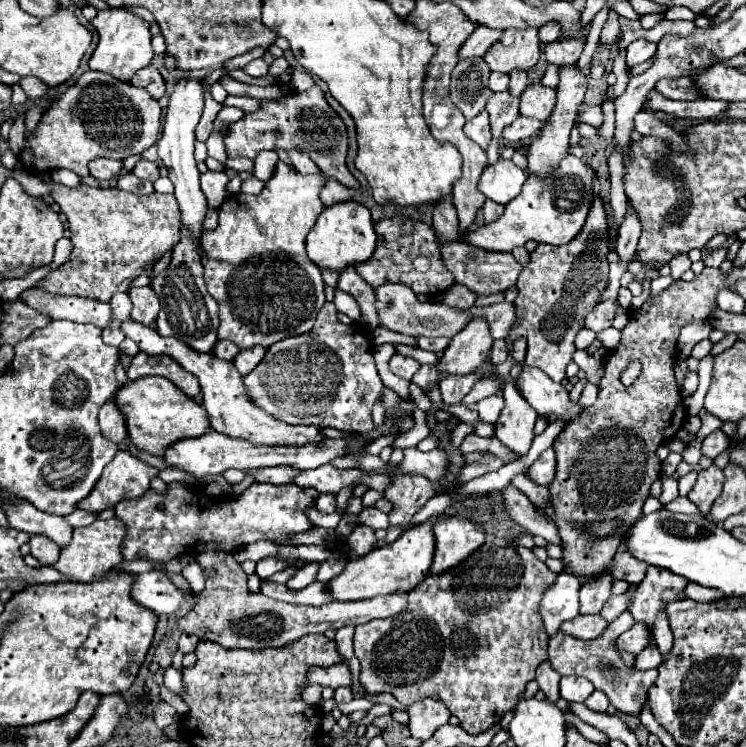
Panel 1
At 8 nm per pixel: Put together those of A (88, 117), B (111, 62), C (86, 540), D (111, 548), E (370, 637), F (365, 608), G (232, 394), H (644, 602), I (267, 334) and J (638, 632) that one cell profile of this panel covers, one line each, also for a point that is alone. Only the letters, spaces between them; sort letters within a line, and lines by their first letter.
A
B
C D
E
F
G
H
I
J

